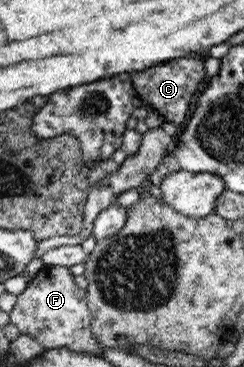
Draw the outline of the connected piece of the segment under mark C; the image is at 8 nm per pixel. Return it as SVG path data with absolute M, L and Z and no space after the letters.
M173 59L173 61L161 63L161 67L149 67L149 71L137 71L131 73L130 79L136 89L136 97L143 99L149 107L157 109L167 121L181 125L187 119L189 105L195 99L195 91L203 85L207 73L201 61L195 59Z

